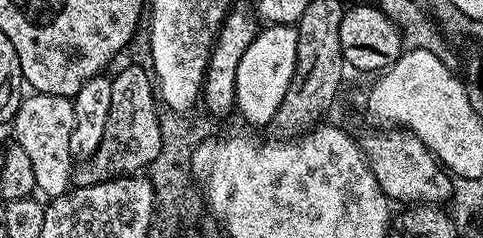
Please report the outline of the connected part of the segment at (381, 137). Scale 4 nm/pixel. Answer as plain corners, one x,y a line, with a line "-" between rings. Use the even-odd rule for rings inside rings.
376,129
373,135
362,139
362,150
378,185
389,200
403,205
435,203
444,205
451,200
453,176
445,173
428,146
407,129

